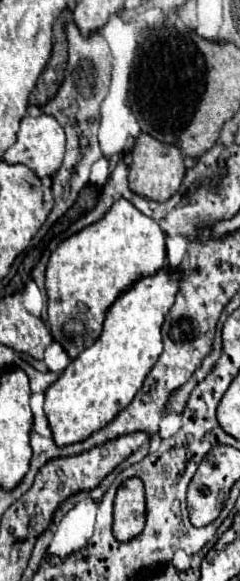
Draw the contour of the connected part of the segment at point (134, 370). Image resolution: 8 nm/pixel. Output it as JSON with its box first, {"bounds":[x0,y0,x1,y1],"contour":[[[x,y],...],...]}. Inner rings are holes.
{"bounds":[44,271,180,447],"contour":[[[160,271],[152,277],[136,281],[108,309],[98,341],[84,349],[66,367],[62,377],[46,389],[44,413],[58,447],[80,443],[94,431],[106,427],[106,423],[110,423],[118,411],[124,411],[132,403],[134,395],[142,389],[146,375],[152,371],[162,353],[160,327],[166,313],[174,305],[178,279],[180,273]]]}

